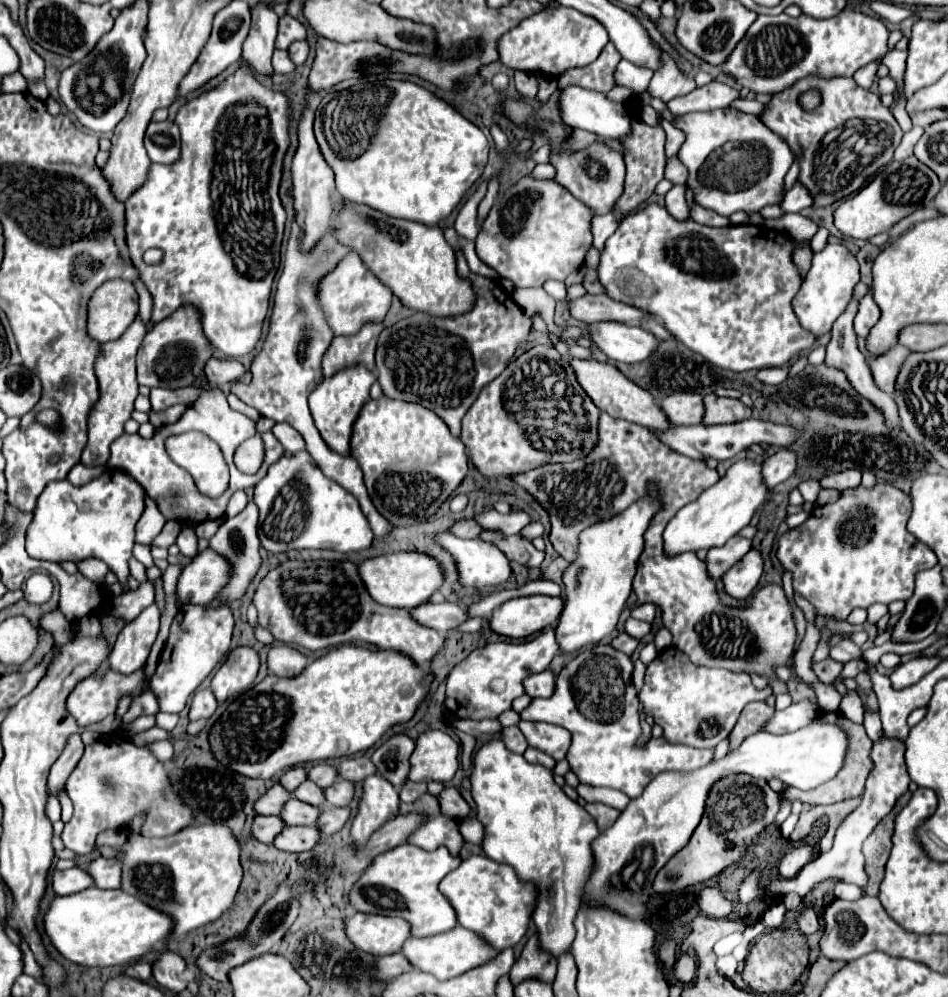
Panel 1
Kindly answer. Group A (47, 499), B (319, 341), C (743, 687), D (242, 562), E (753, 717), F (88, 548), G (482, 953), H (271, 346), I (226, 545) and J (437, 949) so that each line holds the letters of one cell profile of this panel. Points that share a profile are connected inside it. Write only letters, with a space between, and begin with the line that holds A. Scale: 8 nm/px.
A F
B H
C
D I
E
G J

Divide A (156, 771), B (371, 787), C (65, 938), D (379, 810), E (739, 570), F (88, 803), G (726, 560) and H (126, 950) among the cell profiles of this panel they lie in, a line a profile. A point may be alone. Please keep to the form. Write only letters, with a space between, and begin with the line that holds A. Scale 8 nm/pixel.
A F
B D
C H
E
G

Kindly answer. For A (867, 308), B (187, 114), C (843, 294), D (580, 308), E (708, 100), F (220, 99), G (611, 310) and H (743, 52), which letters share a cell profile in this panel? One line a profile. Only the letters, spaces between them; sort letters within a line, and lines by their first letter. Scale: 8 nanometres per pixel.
A
B F
C
D G
E
H

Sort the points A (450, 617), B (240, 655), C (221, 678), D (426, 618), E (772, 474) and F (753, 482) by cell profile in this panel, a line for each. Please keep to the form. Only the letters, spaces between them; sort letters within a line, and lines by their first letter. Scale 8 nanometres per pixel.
A D
B C
E
F

